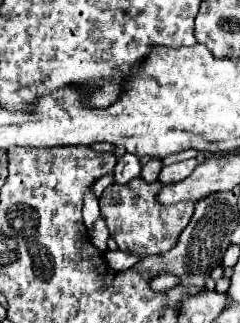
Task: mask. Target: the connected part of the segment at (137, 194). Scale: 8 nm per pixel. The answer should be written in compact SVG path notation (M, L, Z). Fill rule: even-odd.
M135 178L125 186L111 184L103 190L99 198L101 214L105 216L109 232L115 238L119 250L151 256L165 254L177 244L181 230L193 216L193 202L179 202L179 206L161 206L157 202L157 190L161 190L161 186L161 182L153 182L153 186L149 186L147 182L141 182L141 178Z

